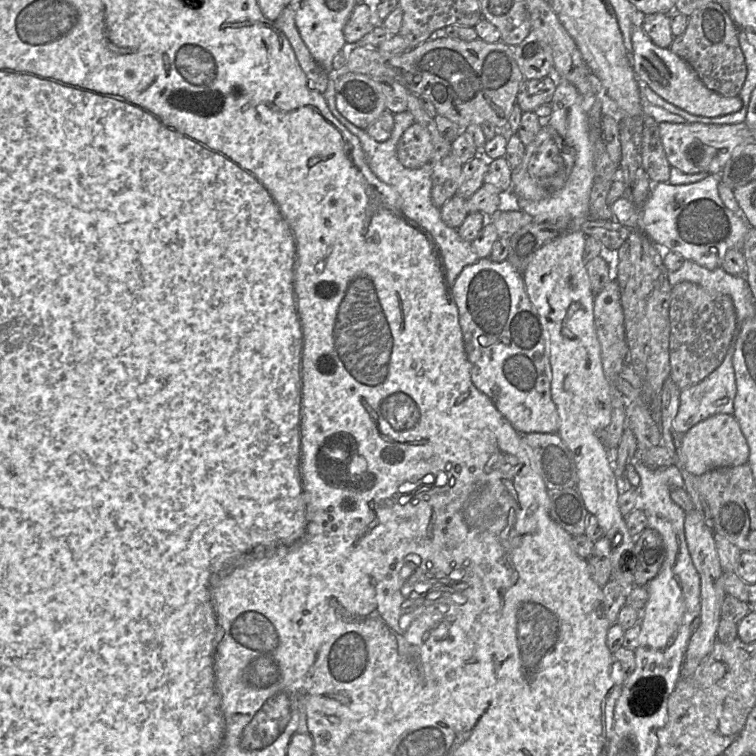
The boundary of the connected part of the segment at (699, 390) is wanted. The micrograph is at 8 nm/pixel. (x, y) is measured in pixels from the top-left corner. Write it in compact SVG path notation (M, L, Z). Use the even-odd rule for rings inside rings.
M730 343L723 362L716 370L696 385L680 390L678 411L672 421L672 428L675 432L684 434L697 423L715 414L733 415L734 399L737 393L735 371L732 363L735 344Z

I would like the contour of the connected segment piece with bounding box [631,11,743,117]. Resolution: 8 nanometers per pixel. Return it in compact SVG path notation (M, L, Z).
M636 12L636 25L632 27L631 63L636 79L644 81L665 101L695 116L718 117L737 112L743 102L738 96L726 97L708 89L689 63L673 53L669 48L656 46L642 28L645 14Z

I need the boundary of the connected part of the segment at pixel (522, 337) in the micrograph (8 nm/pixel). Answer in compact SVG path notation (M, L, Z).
M478 259L467 265L451 286L458 307L464 346L475 387L487 395L519 433L557 433L559 416L551 396L551 367L546 331L531 303L520 273L508 260Z

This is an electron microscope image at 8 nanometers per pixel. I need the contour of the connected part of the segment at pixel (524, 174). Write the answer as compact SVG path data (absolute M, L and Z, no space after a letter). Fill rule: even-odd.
M547 124L541 127L536 138L525 146L525 154L521 164L512 170L511 185L517 197L539 201L561 189L569 177L574 163L575 149L567 145L559 133Z

